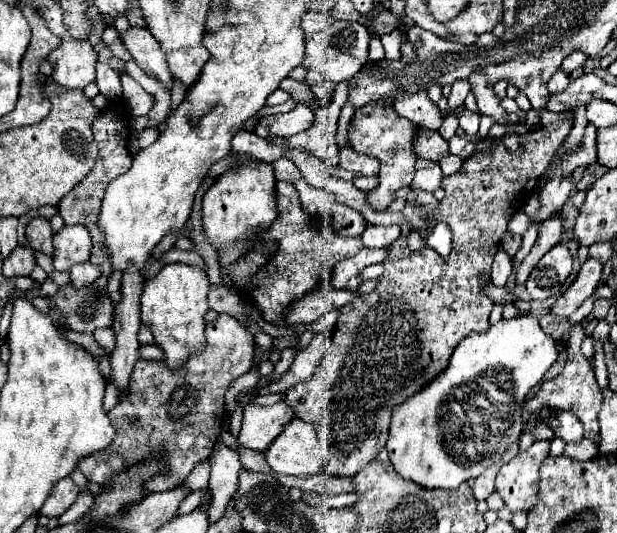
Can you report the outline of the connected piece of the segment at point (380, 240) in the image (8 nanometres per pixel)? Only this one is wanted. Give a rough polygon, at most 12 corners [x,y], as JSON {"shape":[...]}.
{"shape":[[367,223],[365,247],[387,247],[399,235],[399,225]]}

